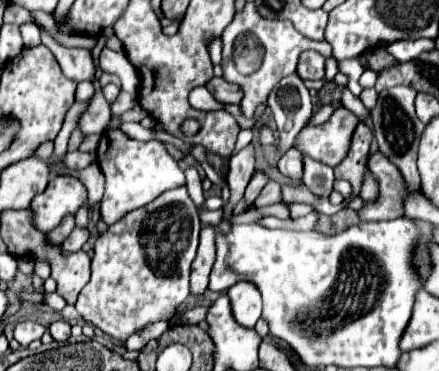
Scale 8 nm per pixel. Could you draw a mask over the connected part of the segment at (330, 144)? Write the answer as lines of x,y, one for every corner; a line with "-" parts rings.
341,107
329,117
327,123
317,127
305,127
295,137
293,147
315,161
335,167
349,151
349,137
353,135
355,123
357,117
349,109

